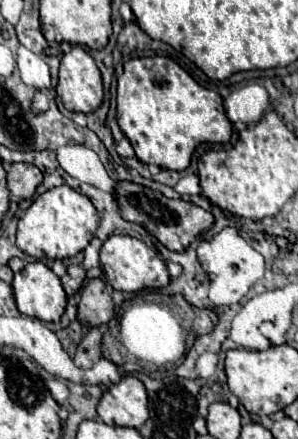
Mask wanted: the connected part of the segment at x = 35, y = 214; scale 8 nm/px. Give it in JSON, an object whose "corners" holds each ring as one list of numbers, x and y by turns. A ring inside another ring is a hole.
{"corners":[[69,185,53,187,41,193,17,225,17,247,35,259,67,259,83,251,95,237,99,215,93,203]]}

